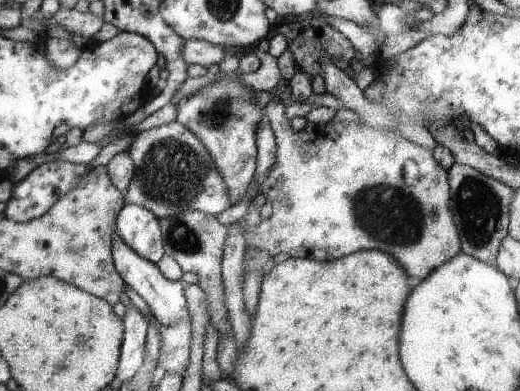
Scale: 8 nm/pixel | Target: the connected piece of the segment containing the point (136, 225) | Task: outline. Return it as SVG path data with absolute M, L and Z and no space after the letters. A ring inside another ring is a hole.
M124 205L116 220L115 234L119 234L139 256L153 264L157 264L165 254L160 219L145 207Z

